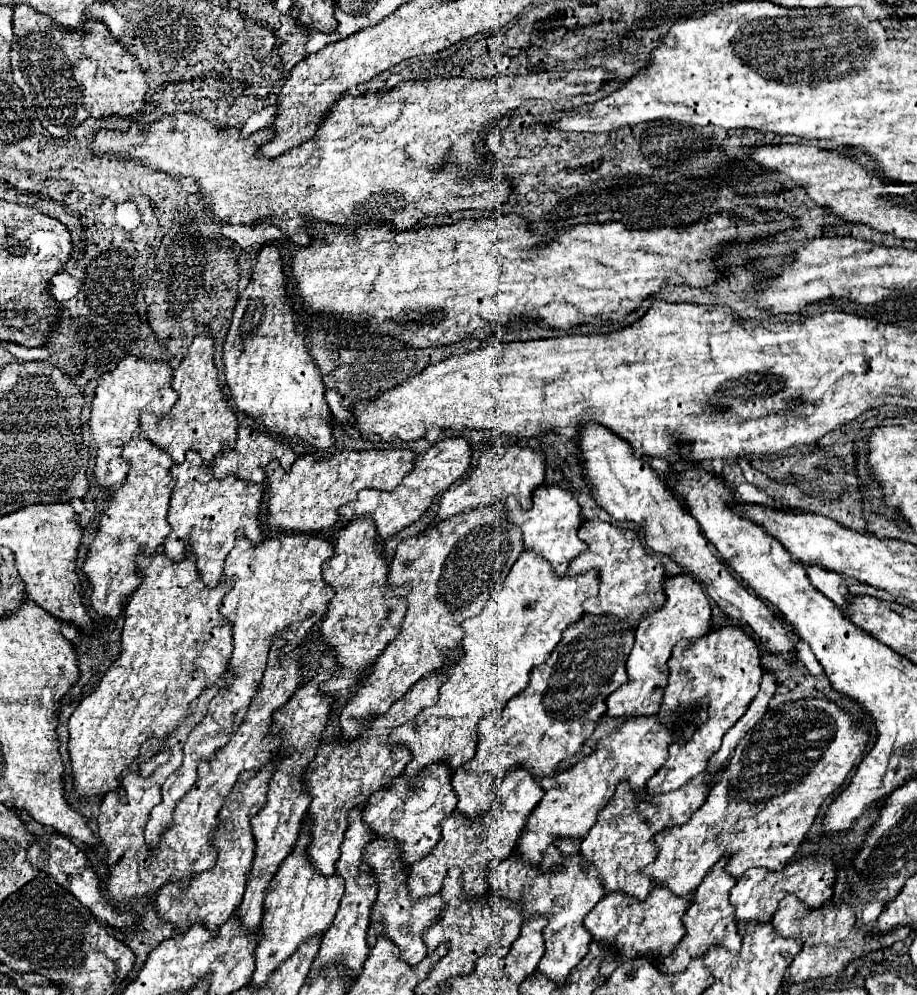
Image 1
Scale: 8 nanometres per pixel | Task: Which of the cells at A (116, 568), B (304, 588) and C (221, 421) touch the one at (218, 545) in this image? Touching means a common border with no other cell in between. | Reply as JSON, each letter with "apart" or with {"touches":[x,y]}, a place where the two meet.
{"A":{"touches":[168,505]},"B":{"touches":[232,548]},"C":{"touches":[199,456]}}

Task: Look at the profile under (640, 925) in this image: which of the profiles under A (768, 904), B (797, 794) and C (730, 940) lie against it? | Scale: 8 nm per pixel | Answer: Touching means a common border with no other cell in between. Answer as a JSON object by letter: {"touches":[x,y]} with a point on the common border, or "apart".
{"A":"apart","B":{"touches":[672,892]},"C":{"touches":[682,936]}}

